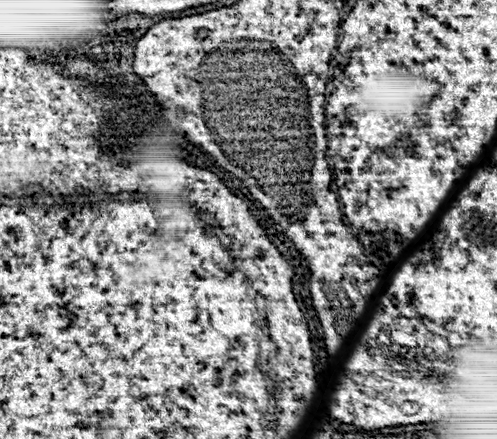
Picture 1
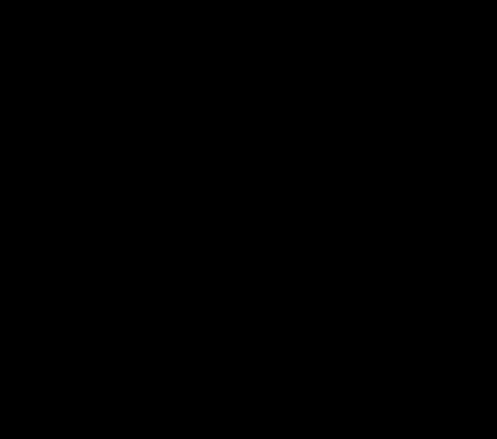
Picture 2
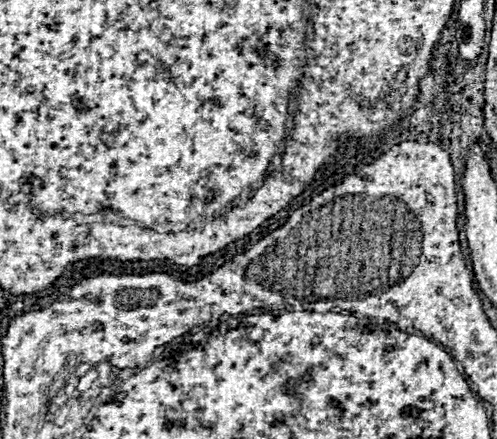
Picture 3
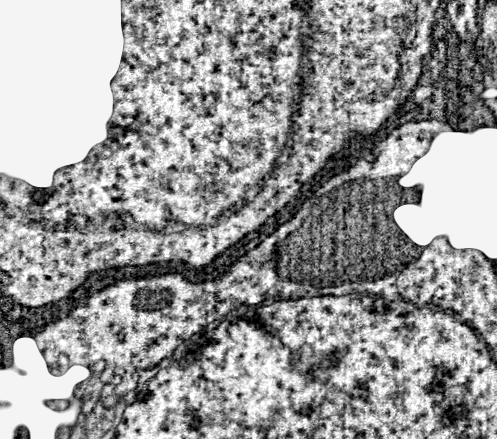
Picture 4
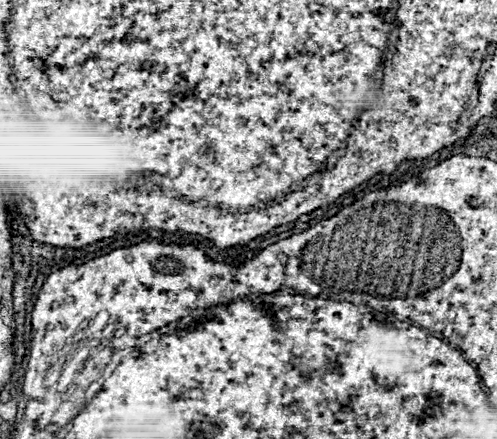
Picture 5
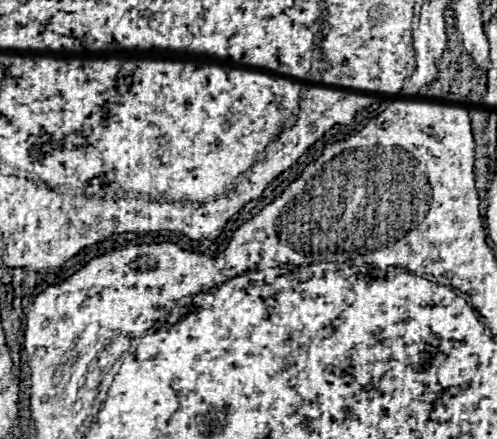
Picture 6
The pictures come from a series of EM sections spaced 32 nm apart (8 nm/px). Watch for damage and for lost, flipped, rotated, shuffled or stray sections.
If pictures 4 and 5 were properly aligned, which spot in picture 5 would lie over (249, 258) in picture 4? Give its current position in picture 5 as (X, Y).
(273, 247)

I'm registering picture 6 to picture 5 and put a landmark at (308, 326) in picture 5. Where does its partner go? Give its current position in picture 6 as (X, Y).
(295, 298)

